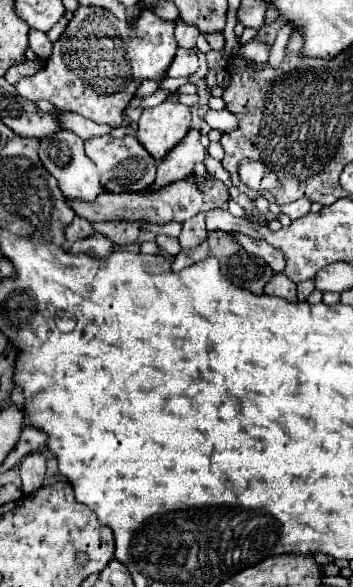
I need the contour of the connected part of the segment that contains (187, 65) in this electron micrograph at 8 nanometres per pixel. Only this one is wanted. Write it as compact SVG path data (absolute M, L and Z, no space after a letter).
M177 49L175 61L171 61L171 69L167 69L167 77L189 77L197 71L197 55L195 51Z

